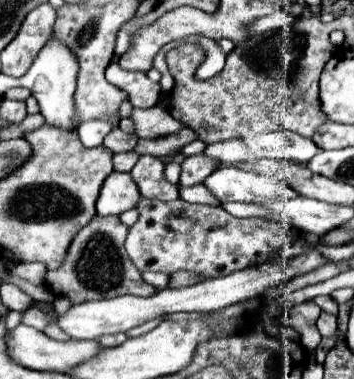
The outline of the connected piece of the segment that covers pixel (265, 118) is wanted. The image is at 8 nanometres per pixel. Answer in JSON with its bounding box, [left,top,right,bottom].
[165,17,335,143]

